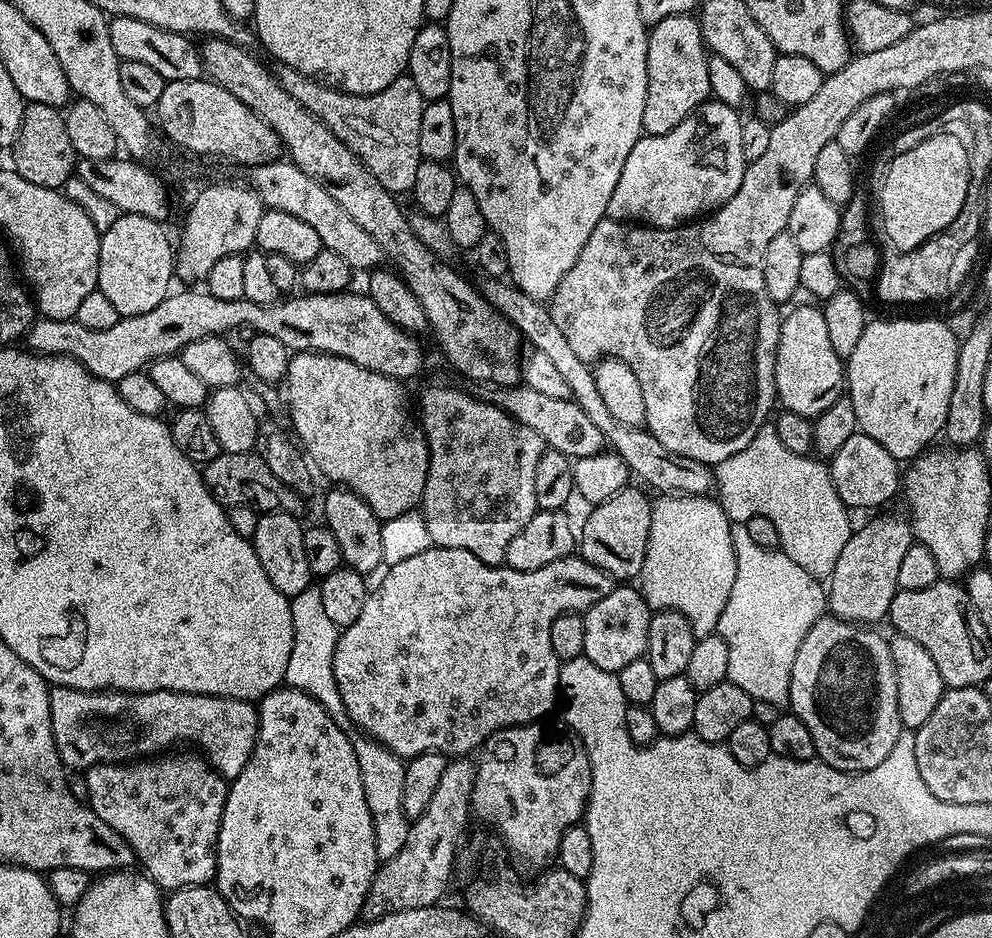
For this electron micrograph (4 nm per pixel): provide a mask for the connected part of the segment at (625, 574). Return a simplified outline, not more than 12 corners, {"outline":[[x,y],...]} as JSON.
{"outline":[[629,486],[578,528],[578,555],[616,582],[646,562],[653,501]]}

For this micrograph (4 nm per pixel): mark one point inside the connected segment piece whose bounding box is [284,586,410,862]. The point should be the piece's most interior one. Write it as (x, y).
(311, 668)

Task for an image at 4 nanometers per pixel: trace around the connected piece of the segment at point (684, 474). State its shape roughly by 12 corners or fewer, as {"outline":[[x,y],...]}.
{"outline":[[507,279],[480,295],[566,378],[629,473],[660,494],[706,496],[709,465],[626,426],[551,311]]}

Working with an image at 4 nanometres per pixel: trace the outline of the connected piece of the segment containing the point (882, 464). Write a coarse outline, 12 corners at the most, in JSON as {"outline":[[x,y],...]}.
{"outline":[[857,431],[830,457],[846,508],[880,510],[902,468]]}

